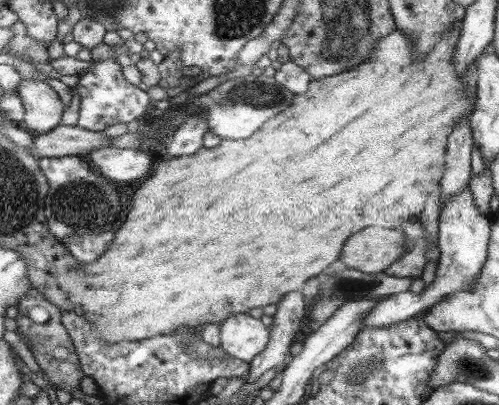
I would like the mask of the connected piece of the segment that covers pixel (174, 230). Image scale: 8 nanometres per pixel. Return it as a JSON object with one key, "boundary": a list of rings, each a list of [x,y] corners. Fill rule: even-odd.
{"boundary":[[[456,21],[437,45],[425,53],[423,59],[419,59],[411,55],[410,37],[404,31],[395,29],[373,43],[371,55],[367,57],[365,63],[355,64],[345,72],[322,77],[321,80],[311,79],[306,91],[294,96],[285,111],[267,120],[258,129],[259,133],[253,133],[251,137],[241,140],[222,139],[211,150],[201,146],[199,152],[191,156],[158,157],[151,178],[131,195],[125,223],[115,232],[115,243],[111,244],[109,251],[105,251],[105,255],[97,261],[82,262],[78,267],[62,267],[58,271],[59,287],[63,293],[67,293],[71,303],[84,309],[83,317],[94,325],[100,338],[112,344],[125,340],[138,342],[183,330],[197,331],[203,323],[220,324],[231,315],[246,314],[249,309],[276,304],[290,292],[289,283],[291,283],[291,289],[299,290],[303,281],[307,281],[309,277],[315,277],[319,271],[323,271],[323,267],[333,263],[339,257],[341,253],[339,249],[343,247],[345,239],[351,233],[354,235],[357,231],[362,231],[363,227],[370,228],[373,225],[377,228],[401,230],[403,224],[411,221],[413,217],[418,217],[430,189],[442,180],[442,172],[446,170],[446,161],[443,161],[443,157],[445,157],[447,137],[463,115],[470,115],[477,99],[478,65],[475,60],[471,67],[467,66],[463,73],[457,75],[457,79],[453,79],[451,59],[453,59],[461,31],[460,21]]]}

